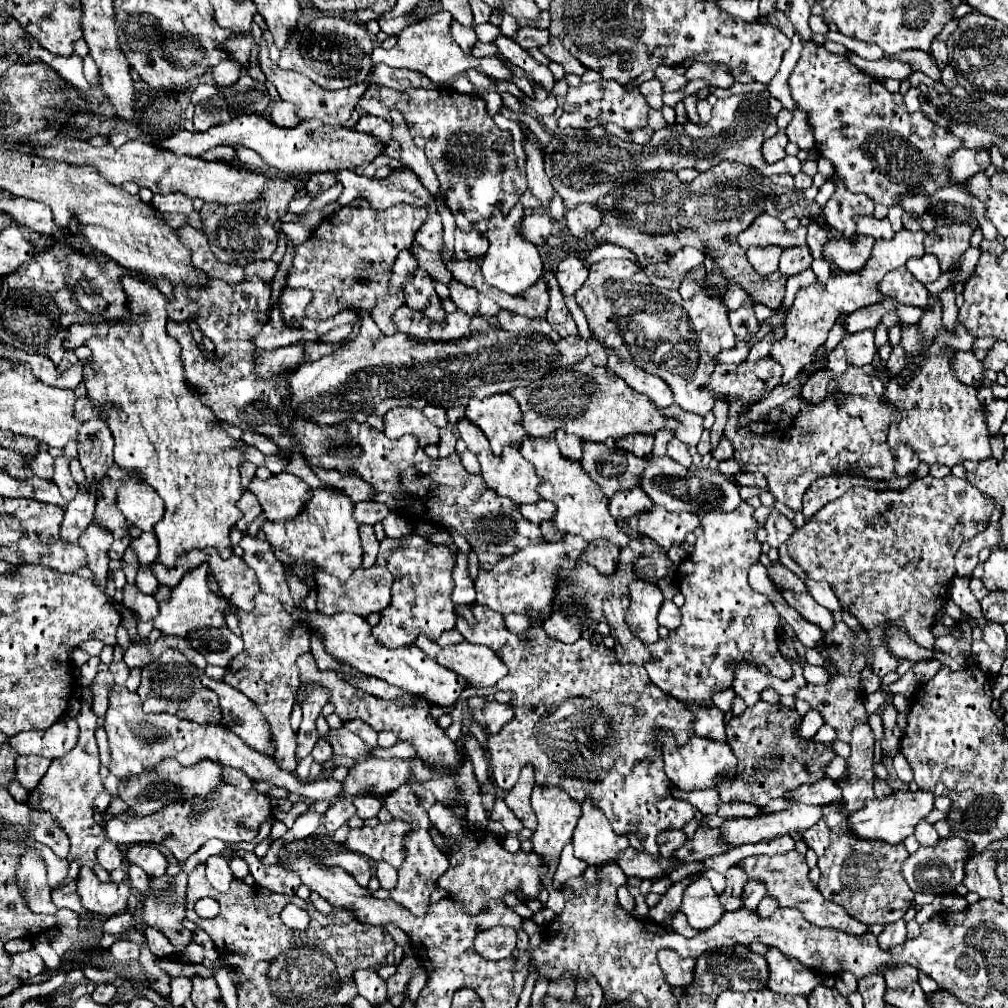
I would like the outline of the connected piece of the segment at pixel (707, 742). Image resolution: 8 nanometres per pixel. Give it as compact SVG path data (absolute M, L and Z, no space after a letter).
M664 735L664 771L672 785L680 791L698 791L698 789L714 789L718 781L734 781L736 775L736 757L730 751L728 743L714 743L712 739L702 739L694 735L690 743L678 747L672 735Z

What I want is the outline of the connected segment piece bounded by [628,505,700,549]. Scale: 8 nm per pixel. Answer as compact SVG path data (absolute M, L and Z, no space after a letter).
M656 507L648 513L642 513L628 521L628 527L654 539L662 549L682 545L686 535L698 527L698 515L694 513L670 513L662 507Z

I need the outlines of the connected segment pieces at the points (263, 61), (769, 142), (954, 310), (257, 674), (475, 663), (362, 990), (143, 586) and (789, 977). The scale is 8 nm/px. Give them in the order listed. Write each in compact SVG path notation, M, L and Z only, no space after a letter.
M260 43L253 49L253 54L257 55L257 61L263 73L268 81L274 83L278 95L284 99L284 101L290 101L296 105L296 111L300 117L304 117L306 121L310 119L316 119L316 121L322 121L324 125L344 125L348 119L350 119L350 113L352 109L356 107L360 97L367 90L364 82L358 83L354 86L340 89L340 91L326 91L322 89L320 85L316 85L312 79L300 75L300 73L293 70L285 70L278 66L276 63L268 57L268 48Z
M778 131L772 139L766 139L764 147L762 147L762 155L764 155L766 163L776 163L776 161L784 159L786 145L788 145L788 135L784 131Z
M950 287L950 289L946 289L942 295L942 321L944 321L944 327L946 327L946 331L954 331L954 327L956 327L956 323L958 323L958 307L956 307L956 303L954 303L954 297L956 297L956 293L954 293L954 289Z
M266 593L254 597L254 611L238 611L238 621L244 639L244 651L234 657L234 661L226 667L224 683L242 691L250 697L258 709L264 713L272 739L276 741L276 763L284 771L294 771L298 765L296 759L296 735L290 729L290 711L296 701L296 689L300 685L300 673L296 667L296 659L310 651L310 635L306 631L296 629L292 635L286 635L284 629L292 623L290 613L284 611L282 603Z
M418 635L414 645L438 665L462 675L466 679L466 687L484 687L486 681L492 681L492 685L496 685L502 677L508 675L508 667L492 649L484 645L462 641L452 647L438 647L424 635Z
M358 969L354 973L354 983L358 987L358 993L366 997L374 1007L384 1005L388 1001L386 981L378 975L376 969Z
M140 566L137 570L136 586L142 593L154 595L160 587L160 583L146 566Z
M770 949L766 955L770 967L770 981L768 989L774 993L788 993L788 995L802 995L810 997L810 991L818 985L818 977L806 965L784 957L778 949Z

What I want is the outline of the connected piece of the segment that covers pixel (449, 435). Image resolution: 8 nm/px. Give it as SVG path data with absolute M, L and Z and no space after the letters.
M446 427L446 429L440 429L440 443L438 443L438 449L440 449L440 457L448 457L454 453L454 447L456 447L456 437L454 433Z

